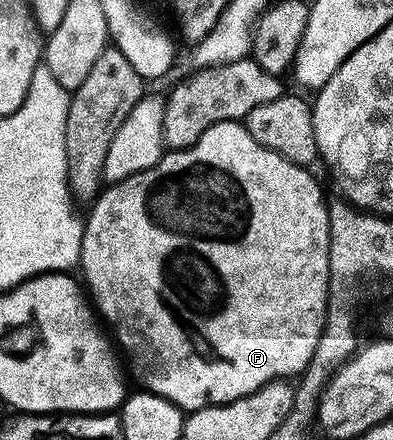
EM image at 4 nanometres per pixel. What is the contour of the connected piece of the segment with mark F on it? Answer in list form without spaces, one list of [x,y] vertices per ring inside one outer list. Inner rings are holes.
[[[229,120],[228,122],[214,124],[211,128],[206,128],[204,134],[200,134],[200,138],[192,147],[167,151],[156,166],[152,166],[146,172],[132,174],[127,180],[121,180],[118,184],[103,187],[102,191],[98,193],[92,204],[94,209],[91,210],[90,217],[88,215],[85,217],[82,229],[82,245],[80,246],[80,258],[78,259],[80,269],[82,268],[83,277],[81,276],[81,279],[84,281],[85,291],[92,301],[97,315],[105,321],[108,328],[108,323],[110,323],[111,329],[109,328],[109,331],[124,356],[124,351],[126,351],[126,356],[130,359],[130,368],[128,364],[129,375],[131,377],[134,375],[142,383],[139,385],[145,391],[168,398],[168,402],[172,402],[176,407],[182,409],[183,413],[189,414],[201,408],[211,408],[213,404],[231,404],[233,400],[239,400],[256,390],[260,390],[268,382],[294,378],[306,371],[308,362],[312,362],[312,354],[316,354],[316,346],[322,337],[322,331],[326,325],[326,305],[330,302],[330,210],[327,197],[322,197],[322,188],[318,185],[317,178],[310,171],[309,167],[288,162],[288,158],[280,158],[280,154],[260,146],[260,142],[256,142],[256,138],[252,138],[252,134],[248,134],[245,123]]]

